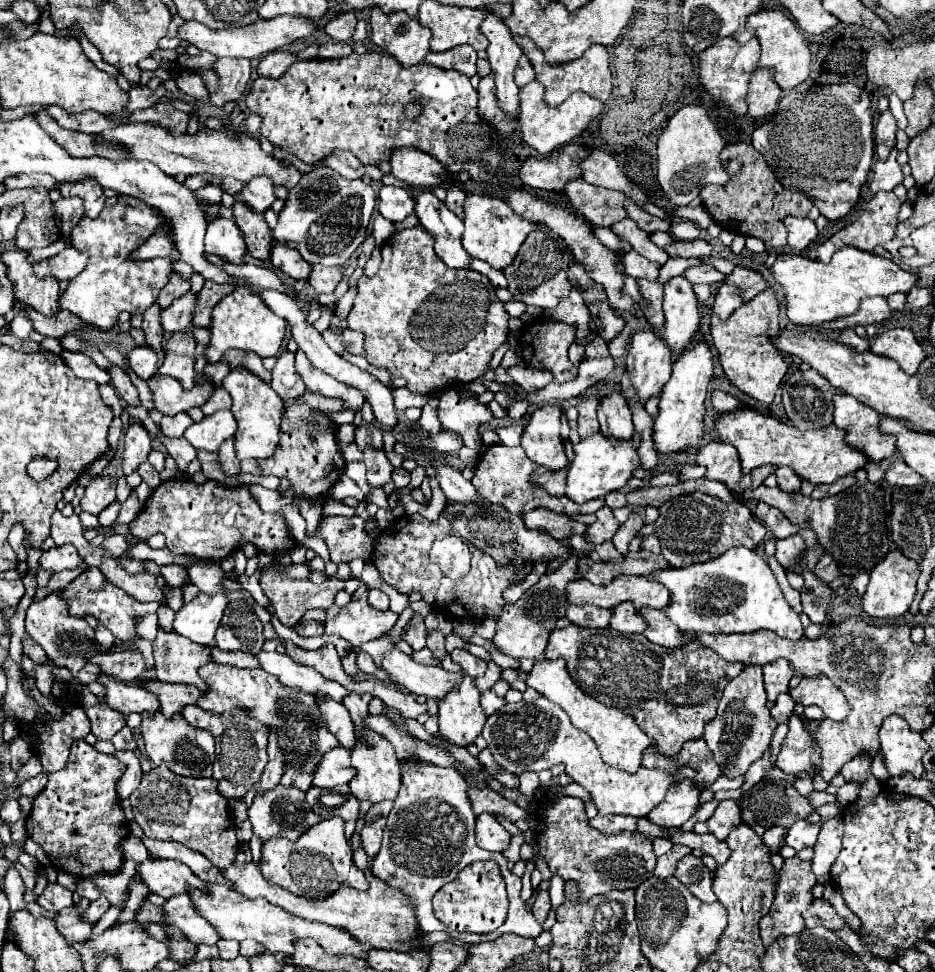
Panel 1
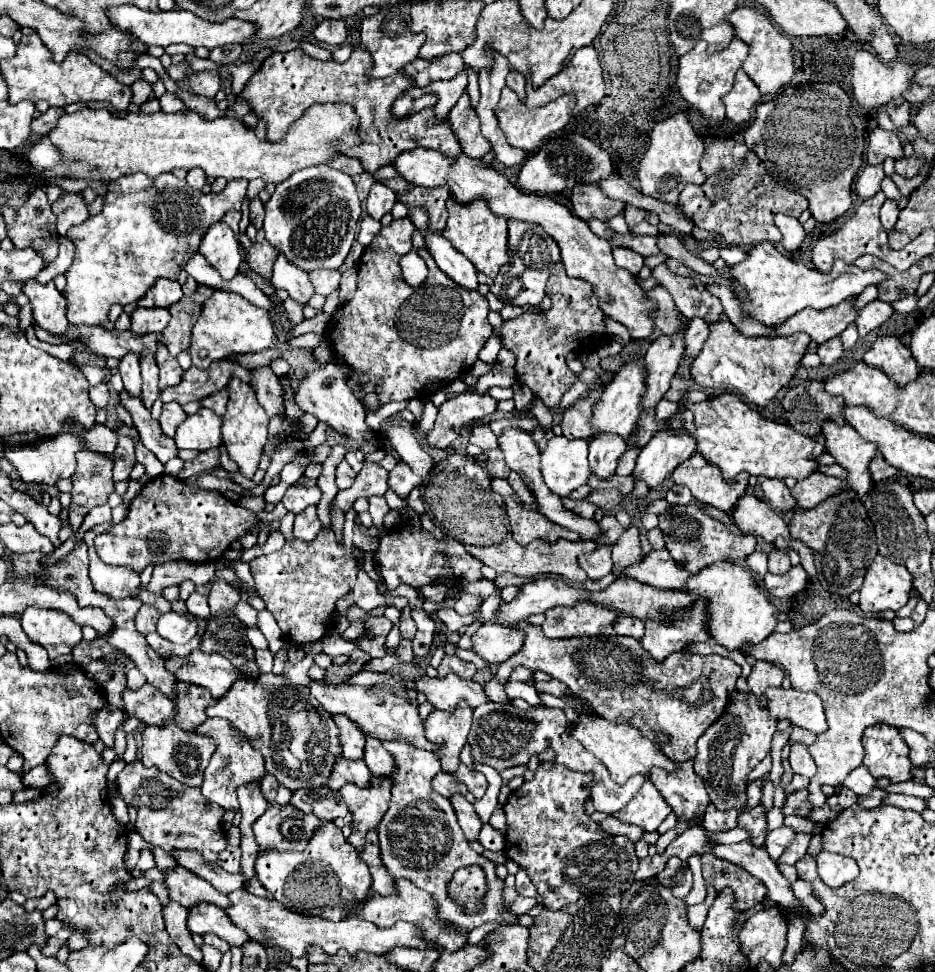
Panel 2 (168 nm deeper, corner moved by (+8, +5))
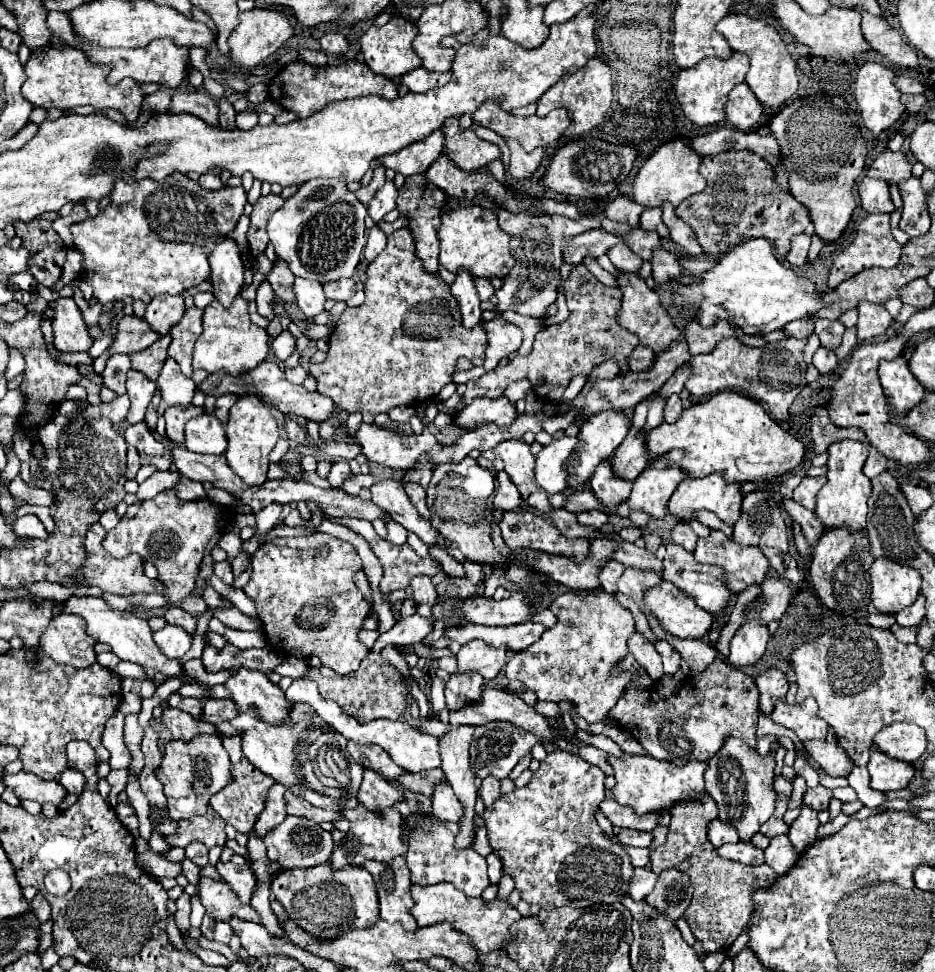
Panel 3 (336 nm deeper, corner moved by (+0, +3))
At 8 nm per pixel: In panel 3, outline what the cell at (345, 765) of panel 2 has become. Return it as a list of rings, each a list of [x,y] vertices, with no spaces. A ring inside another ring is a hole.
[[[364,770],[364,780],[358,792],[358,802],[366,810],[374,814],[382,814],[386,808],[392,808],[400,800],[402,800],[402,794],[396,792],[388,780],[382,780],[380,774],[372,770]]]

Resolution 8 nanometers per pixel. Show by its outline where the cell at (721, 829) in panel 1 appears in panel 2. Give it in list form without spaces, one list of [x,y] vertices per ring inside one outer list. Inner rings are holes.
[[[708,804],[706,812],[704,812],[702,826],[710,832],[730,830],[730,828],[736,828],[736,818],[738,818],[738,812],[734,808],[732,810],[718,810],[714,804]]]

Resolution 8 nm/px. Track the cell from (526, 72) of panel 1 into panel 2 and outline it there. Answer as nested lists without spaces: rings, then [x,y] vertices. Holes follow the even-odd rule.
[[[510,70],[508,78],[506,78],[506,86],[512,88],[512,90],[520,96],[520,100],[524,100],[524,96],[526,96],[526,94],[524,94],[524,84],[526,84],[524,76],[520,76],[518,70]]]

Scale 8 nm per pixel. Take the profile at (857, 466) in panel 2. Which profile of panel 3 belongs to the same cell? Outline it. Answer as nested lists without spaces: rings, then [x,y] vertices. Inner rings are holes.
[[[856,440],[836,442],[828,448],[828,482],[822,486],[816,498],[816,518],[824,524],[826,530],[832,528],[848,528],[852,532],[860,532],[866,528],[868,514],[868,498],[870,498],[870,480],[862,474],[862,466],[868,458],[868,446]]]

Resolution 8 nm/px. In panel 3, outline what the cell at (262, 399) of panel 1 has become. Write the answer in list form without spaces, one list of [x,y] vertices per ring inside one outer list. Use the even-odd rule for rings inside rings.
[[[240,396],[238,402],[230,410],[230,420],[226,424],[226,436],[228,436],[228,450],[226,450],[226,462],[228,466],[240,476],[248,486],[264,484],[266,472],[268,472],[268,454],[276,446],[280,438],[280,428],[268,410],[264,402],[260,402],[256,396]]]

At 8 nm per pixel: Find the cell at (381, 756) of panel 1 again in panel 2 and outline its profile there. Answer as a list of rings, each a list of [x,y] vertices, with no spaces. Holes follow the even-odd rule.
[[[372,776],[370,786],[360,788],[356,784],[344,784],[340,788],[340,796],[348,804],[350,812],[354,814],[352,822],[352,834],[348,842],[360,848],[364,846],[364,836],[370,828],[376,828],[376,824],[382,820],[384,812],[388,810],[388,800],[390,800],[390,780],[384,780],[384,776]]]

